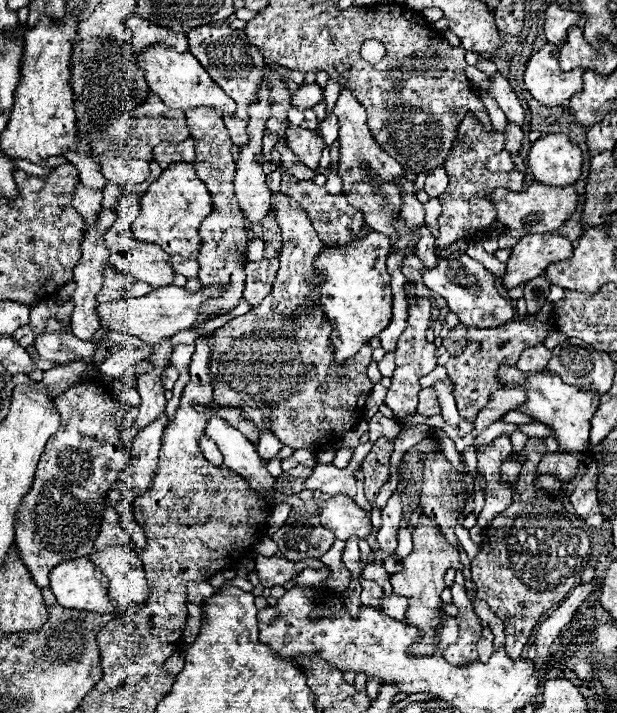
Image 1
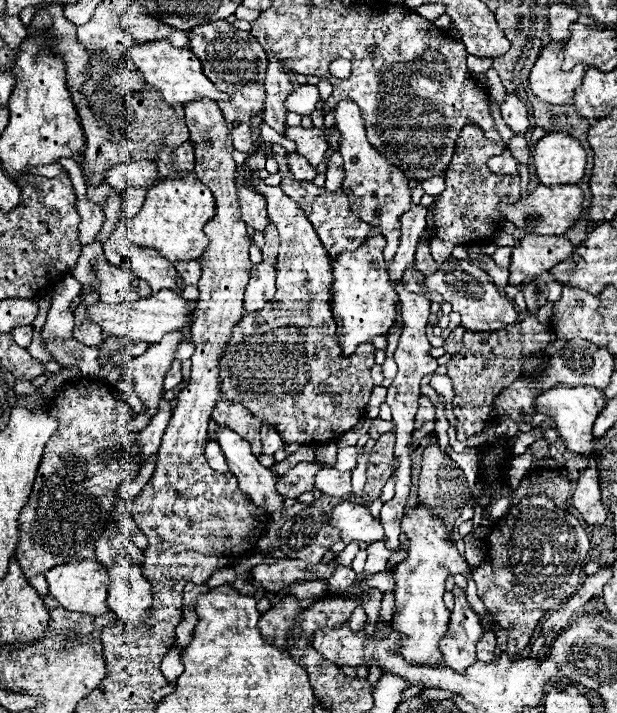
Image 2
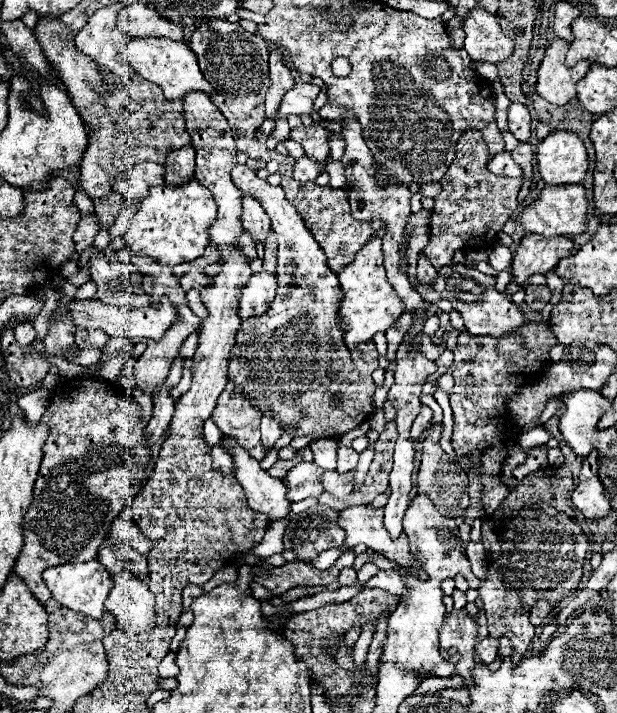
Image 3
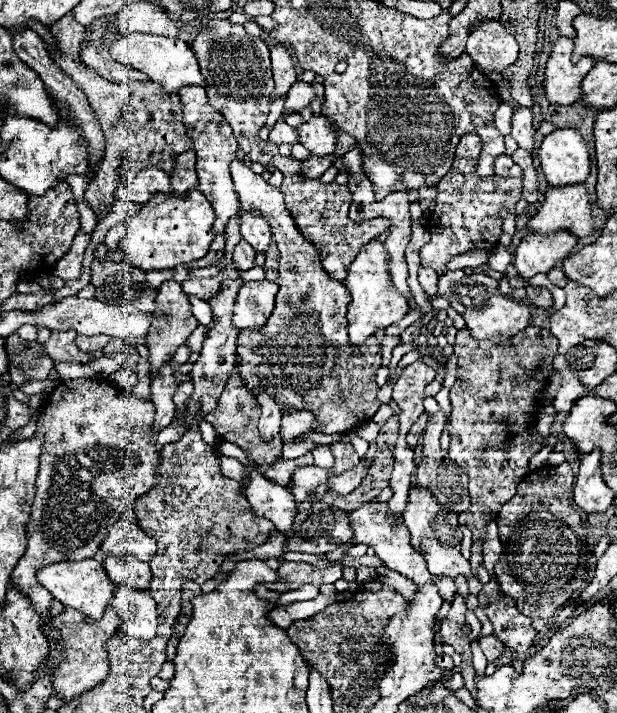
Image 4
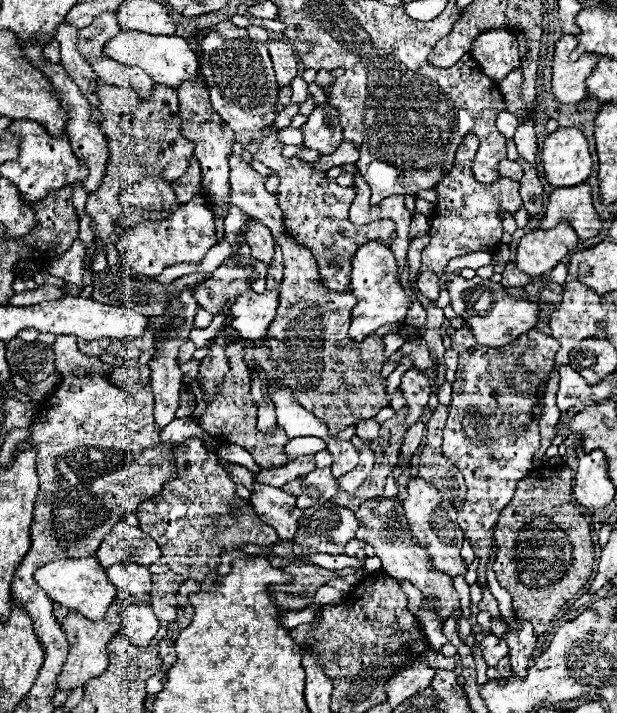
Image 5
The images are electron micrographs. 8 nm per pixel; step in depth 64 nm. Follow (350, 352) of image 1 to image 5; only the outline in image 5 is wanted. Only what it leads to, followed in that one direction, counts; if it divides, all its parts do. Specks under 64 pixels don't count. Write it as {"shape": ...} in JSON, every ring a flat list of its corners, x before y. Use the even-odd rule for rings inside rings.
{"shape":[[370,242,356,250,352,258,352,294,358,300,356,308,352,310,352,322,350,322,350,336,356,342,362,342,366,336,376,332,384,324,402,322,412,306,410,296,406,294,404,286,398,282,396,258,392,250,382,246,380,242]]}

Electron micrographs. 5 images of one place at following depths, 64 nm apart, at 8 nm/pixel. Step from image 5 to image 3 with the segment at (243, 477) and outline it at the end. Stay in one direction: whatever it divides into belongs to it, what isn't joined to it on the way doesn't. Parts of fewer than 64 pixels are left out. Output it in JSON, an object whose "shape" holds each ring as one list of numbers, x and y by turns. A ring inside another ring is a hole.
{"shape":[[212,446,212,466,216,468,216,472,224,472,224,474,232,474,234,476,234,462,232,456,222,448,222,446]]}

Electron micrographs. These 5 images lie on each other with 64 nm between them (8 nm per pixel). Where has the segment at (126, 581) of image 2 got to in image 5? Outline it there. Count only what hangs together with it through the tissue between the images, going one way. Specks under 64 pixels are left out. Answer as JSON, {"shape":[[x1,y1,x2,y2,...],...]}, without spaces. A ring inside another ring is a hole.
{"shape":[[120,592,120,616,122,616,122,634,138,648,148,648,152,638,158,632,158,618,152,612,150,604,136,604,136,598,128,592]]}

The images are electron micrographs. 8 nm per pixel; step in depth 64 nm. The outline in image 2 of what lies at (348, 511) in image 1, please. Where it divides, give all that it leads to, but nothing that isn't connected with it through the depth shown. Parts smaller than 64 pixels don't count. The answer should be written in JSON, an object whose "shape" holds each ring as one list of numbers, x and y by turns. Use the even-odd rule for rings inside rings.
{"shape":[[342,502,336,508,332,508,330,518,332,518,330,524,340,528,344,544,350,544,354,540,366,542,366,544,384,540,384,528,382,528,380,520,372,518,372,514,366,506]]}

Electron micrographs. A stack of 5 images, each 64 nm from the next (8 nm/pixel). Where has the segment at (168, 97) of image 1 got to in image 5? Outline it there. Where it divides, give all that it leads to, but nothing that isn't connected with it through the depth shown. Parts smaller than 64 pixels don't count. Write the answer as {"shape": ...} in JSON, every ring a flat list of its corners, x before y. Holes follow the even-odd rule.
{"shape":[[124,30,110,38,104,44,104,54,120,64,126,66,138,66,156,80,156,84,166,84,170,88,176,88,176,84,184,80,192,80,198,70,198,56,188,48,188,42,180,36,154,36,138,30]]}

